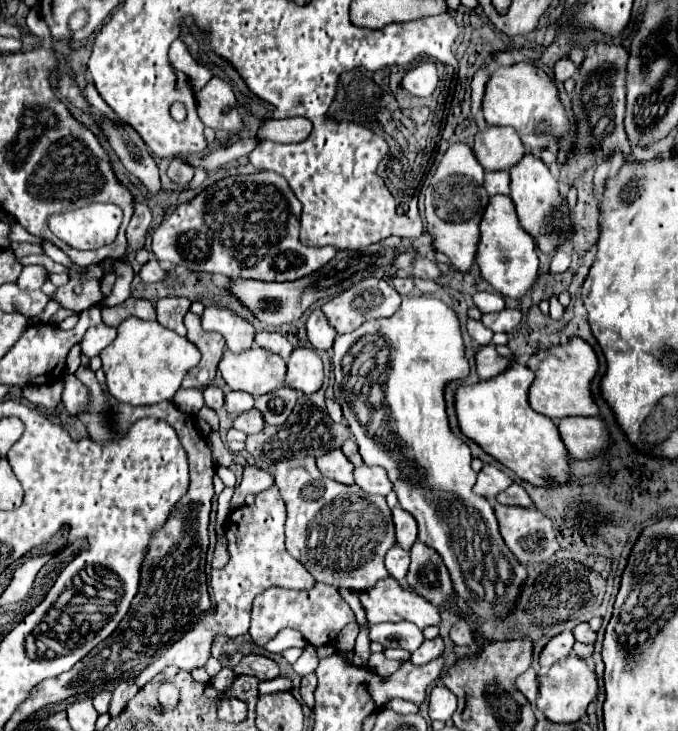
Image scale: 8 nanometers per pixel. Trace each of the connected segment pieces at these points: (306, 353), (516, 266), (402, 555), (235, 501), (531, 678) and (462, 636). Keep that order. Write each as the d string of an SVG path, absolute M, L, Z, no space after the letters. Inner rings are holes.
M304 347L294 349L288 359L286 385L310 395L322 387L322 379L324 379L324 369L318 353Z
M492 195L480 221L476 263L482 277L504 297L520 301L538 283L538 257L532 237L520 227L514 203L508 195Z
M394 545L388 553L386 553L386 569L392 577L396 577L396 581L404 583L406 579L406 571L408 571L408 563L410 563L410 555L400 549L398 545Z
M240 461L240 463L244 465L244 477L234 491L234 497L230 503L232 509L242 507L246 495L258 495L258 493L262 493L274 485L274 477L268 471L262 471L258 467L248 467L244 461Z
M528 669L526 673L522 673L518 679L516 679L516 687L520 693L526 695L526 699L534 705L536 703L536 697L538 697L538 683L536 683L536 673L534 669Z
M460 619L460 621L452 627L452 631L450 631L450 639L452 639L456 645L462 645L462 647L470 647L470 645L474 643L472 631L468 629L468 625L466 625L464 619Z

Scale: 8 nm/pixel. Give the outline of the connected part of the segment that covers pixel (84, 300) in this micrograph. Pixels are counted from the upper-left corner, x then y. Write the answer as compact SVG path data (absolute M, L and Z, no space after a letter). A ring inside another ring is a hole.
M68 271L68 275L70 275L70 281L66 285L58 287L58 291L54 295L54 299L62 307L80 313L104 299L104 295L100 293L100 280L82 281L80 273L75 271Z

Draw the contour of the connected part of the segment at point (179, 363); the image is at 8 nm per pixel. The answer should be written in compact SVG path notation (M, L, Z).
M130 317L118 327L116 339L100 353L100 359L106 373L108 393L116 401L152 405L158 401L170 401L176 395L184 375L198 365L200 351L192 341L166 329L158 321Z

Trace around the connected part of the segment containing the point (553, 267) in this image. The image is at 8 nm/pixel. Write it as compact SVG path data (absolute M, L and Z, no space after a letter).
M558 249L558 251L554 253L552 263L550 263L550 271L552 271L552 273L562 273L562 271L566 271L566 269L570 267L570 261L572 261L572 257L570 257L568 253L564 253L562 249Z

